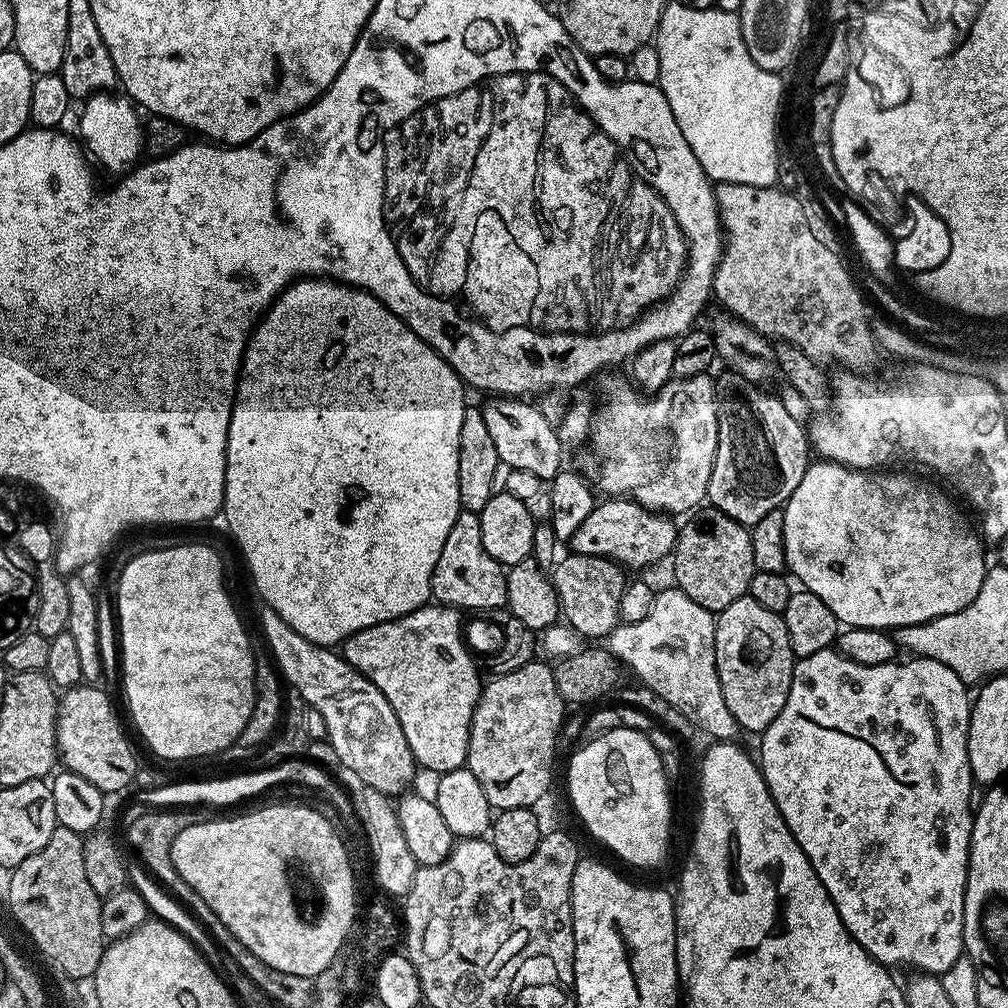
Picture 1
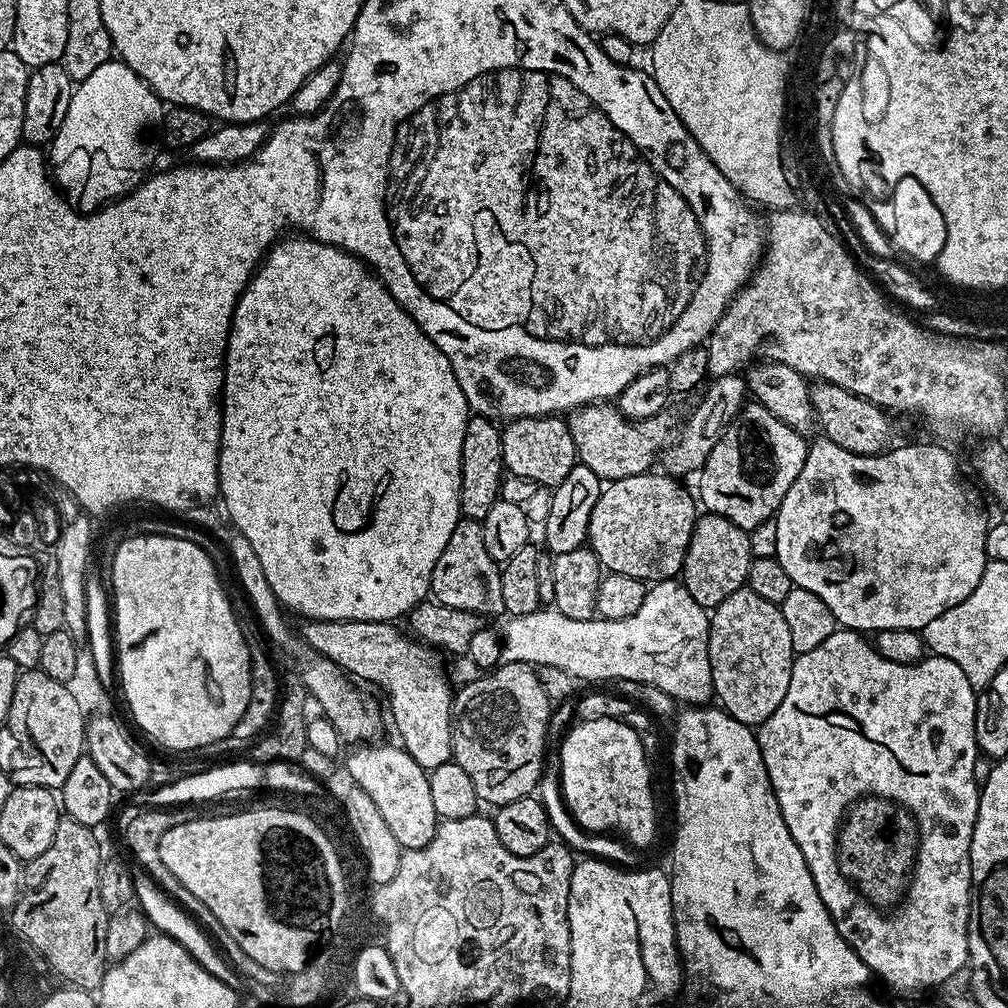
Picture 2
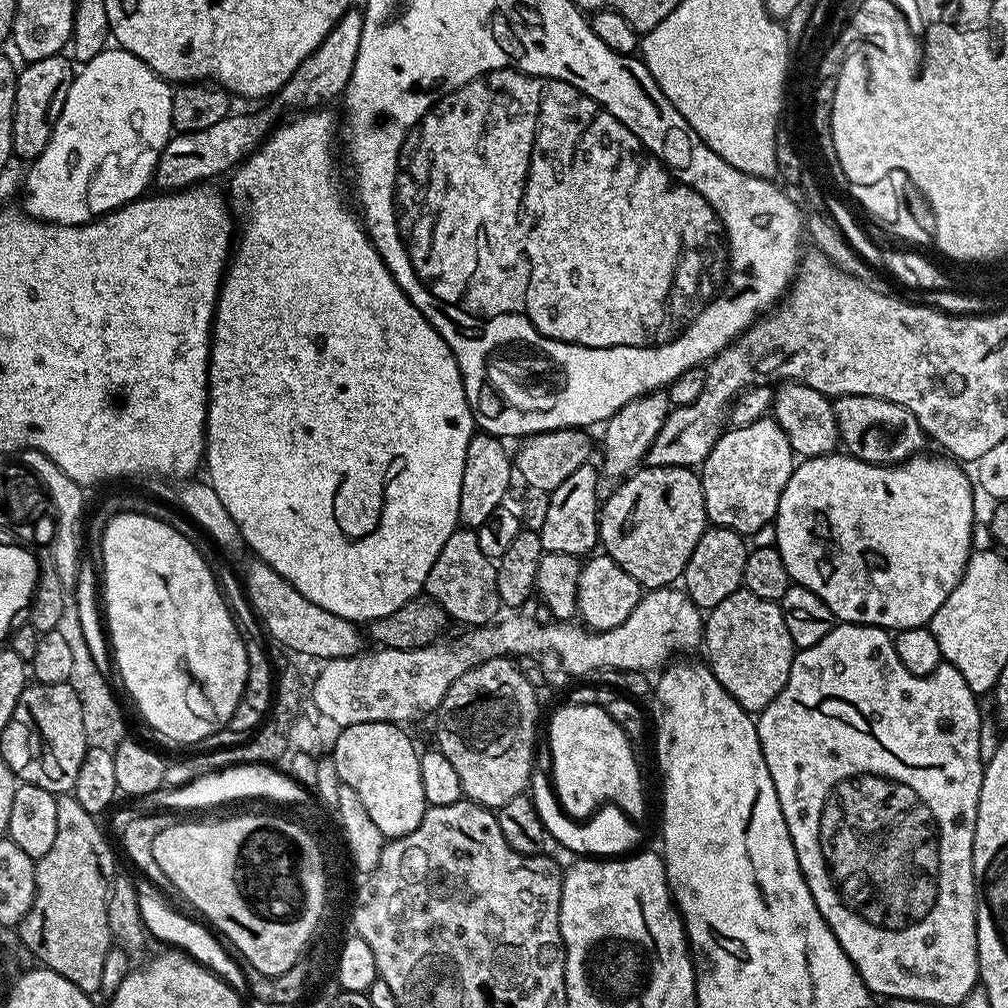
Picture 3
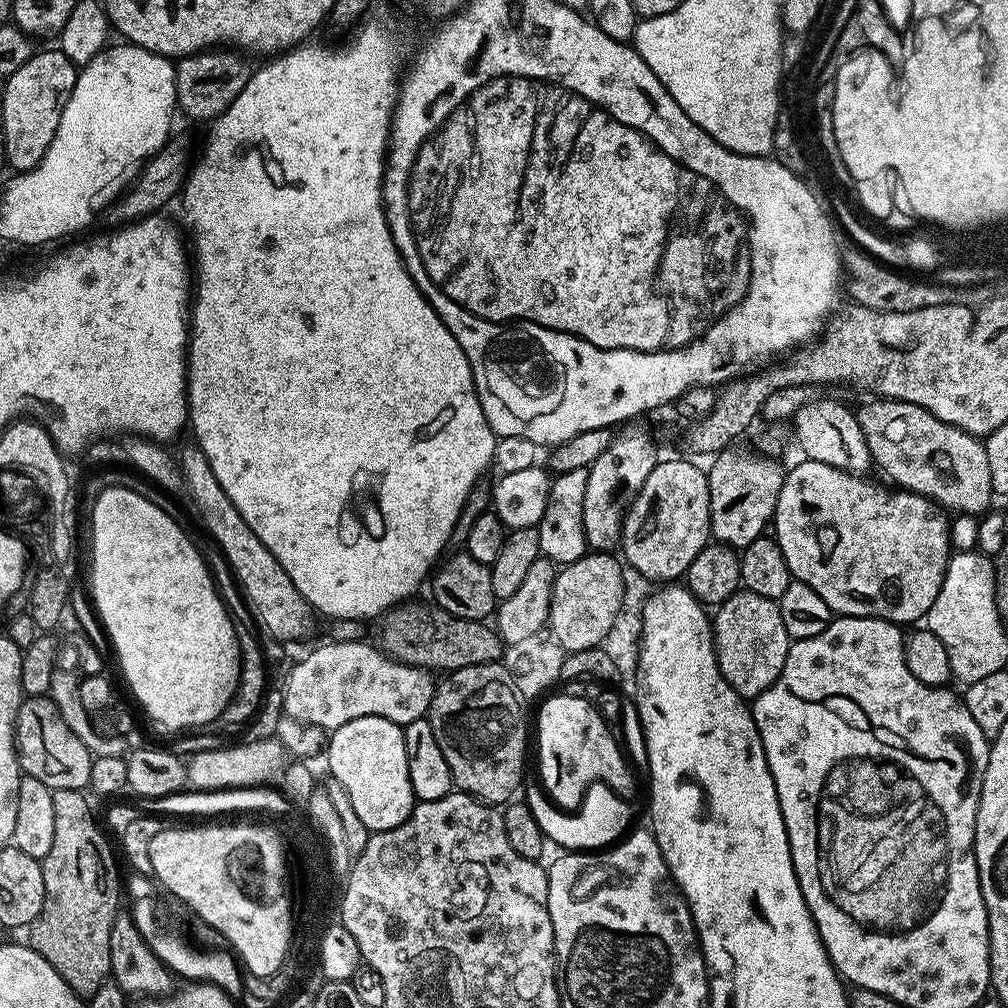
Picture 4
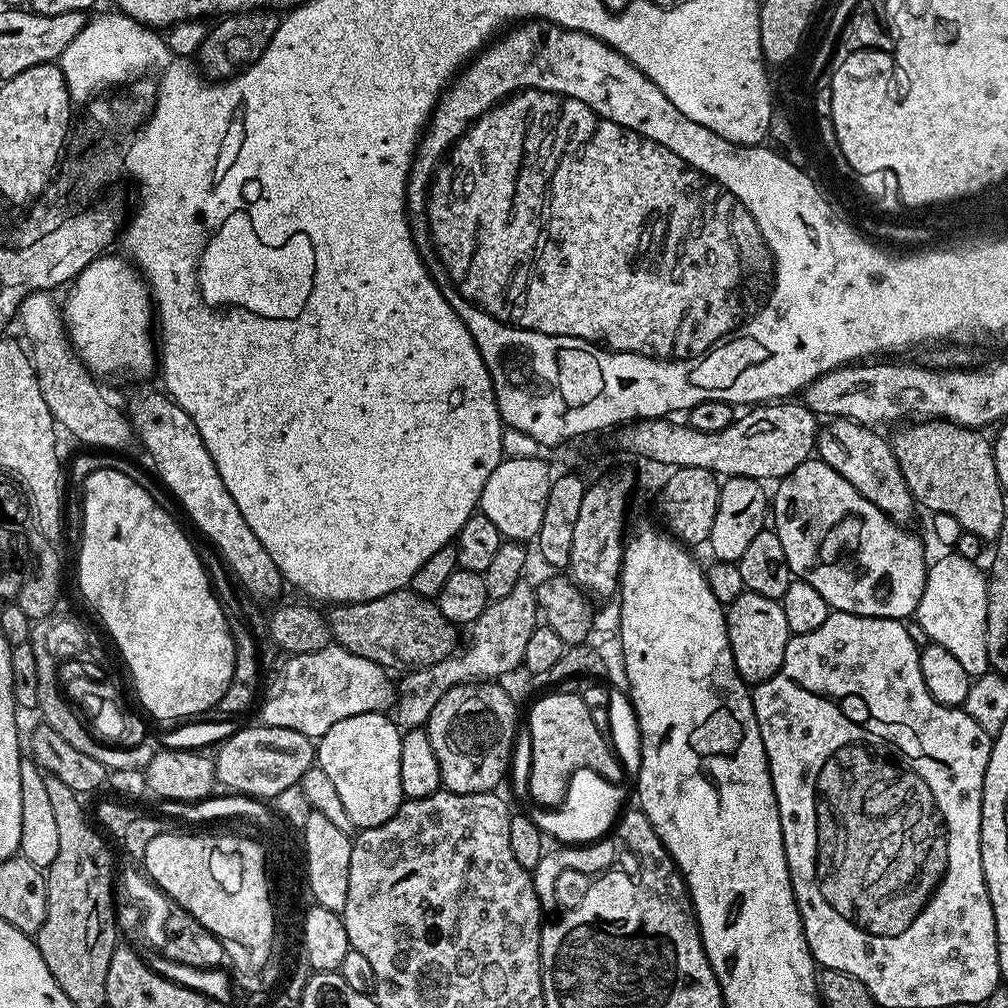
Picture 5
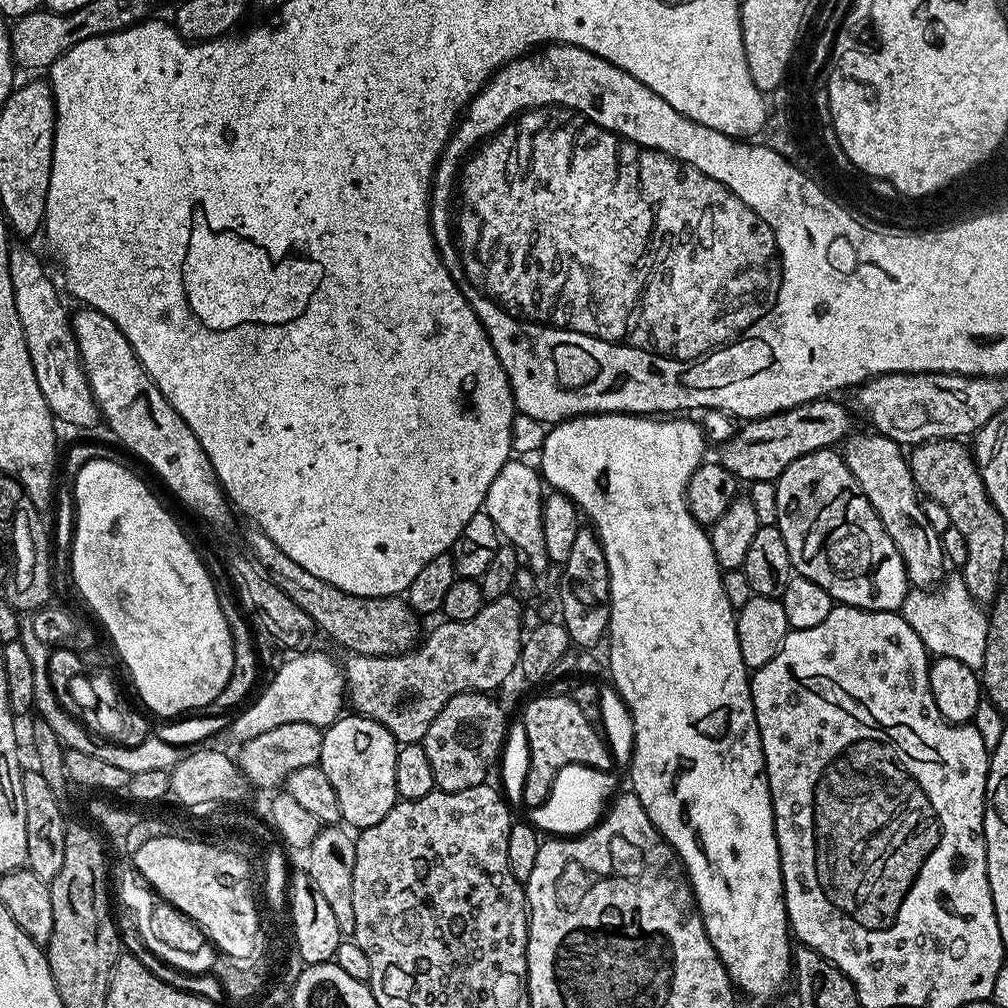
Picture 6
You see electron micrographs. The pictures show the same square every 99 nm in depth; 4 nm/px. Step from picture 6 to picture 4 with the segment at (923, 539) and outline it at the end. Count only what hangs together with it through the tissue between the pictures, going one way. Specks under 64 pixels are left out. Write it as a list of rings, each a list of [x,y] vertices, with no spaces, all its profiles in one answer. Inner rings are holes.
[[[809,399],[806,406],[802,406],[796,411],[795,416],[790,421],[791,431],[796,436],[796,444],[801,448],[803,459],[822,462],[826,466],[834,466],[843,472],[855,472],[857,474],[867,473],[867,468],[873,467],[872,455],[866,446],[866,438],[862,438],[862,426],[858,426],[858,418],[855,411],[844,404],[839,404],[836,400],[816,400]]]

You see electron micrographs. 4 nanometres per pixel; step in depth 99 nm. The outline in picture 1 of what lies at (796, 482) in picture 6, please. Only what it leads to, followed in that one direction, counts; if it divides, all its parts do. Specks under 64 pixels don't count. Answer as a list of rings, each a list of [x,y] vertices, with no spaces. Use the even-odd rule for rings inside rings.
[[[820,458],[809,463],[806,474],[802,474],[802,482],[798,482],[794,494],[790,494],[790,498],[782,506],[787,571],[793,577],[796,575],[804,583],[801,585],[807,591],[818,594],[818,598],[822,598],[822,602],[826,602],[826,606],[830,606],[830,610],[841,625],[849,628],[895,630],[915,624],[925,624],[934,618],[942,618],[946,614],[954,614],[958,610],[970,606],[970,602],[974,602],[974,598],[978,598],[978,590],[982,590],[986,563],[984,564],[983,546],[985,547],[985,545],[982,543],[981,533],[975,527],[972,529],[968,525],[968,520],[960,513],[959,506],[943,492],[945,489],[939,483],[931,484],[928,480],[919,480],[918,477],[907,476],[904,472],[907,471],[847,468],[845,464],[836,464],[832,460]]]

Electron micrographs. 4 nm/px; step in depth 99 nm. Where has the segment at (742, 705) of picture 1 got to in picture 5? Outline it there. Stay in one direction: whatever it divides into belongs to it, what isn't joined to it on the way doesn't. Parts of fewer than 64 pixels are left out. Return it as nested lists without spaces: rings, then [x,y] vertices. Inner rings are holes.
[[[745,590],[732,604],[727,605],[728,637],[734,654],[734,666],[738,674],[752,686],[769,680],[782,666],[786,658],[786,646],[790,635],[786,626],[786,614],[779,600],[762,598]]]

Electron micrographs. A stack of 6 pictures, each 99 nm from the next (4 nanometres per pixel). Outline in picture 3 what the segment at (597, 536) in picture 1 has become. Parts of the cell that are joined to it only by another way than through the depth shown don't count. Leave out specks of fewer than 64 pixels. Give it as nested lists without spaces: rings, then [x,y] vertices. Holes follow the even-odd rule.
[[[641,467],[631,476],[619,481],[616,488],[600,506],[600,538],[603,551],[611,560],[618,562],[630,578],[639,582],[641,589],[666,588],[675,585],[686,570],[686,562],[690,562],[690,554],[694,554],[694,546],[698,546],[698,538],[702,538],[710,521],[704,509],[704,495],[700,485],[700,477],[691,468]]]

